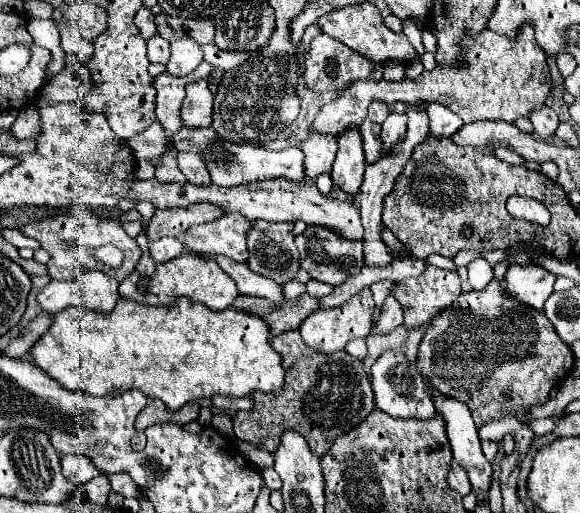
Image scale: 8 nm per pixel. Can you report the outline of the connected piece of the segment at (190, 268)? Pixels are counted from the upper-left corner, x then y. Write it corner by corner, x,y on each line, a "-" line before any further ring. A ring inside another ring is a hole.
142,232
136,238
140,248
143,248
143,256
135,268
133,274
129,274
119,284
119,294
125,298
133,298
135,302
149,304
149,306
173,306
175,298
189,298
193,302
203,302
211,310
225,310
233,304
233,300
239,296
237,286
231,276
227,276
215,260
205,260
191,254
181,254
165,264
157,264
149,256
148,240

